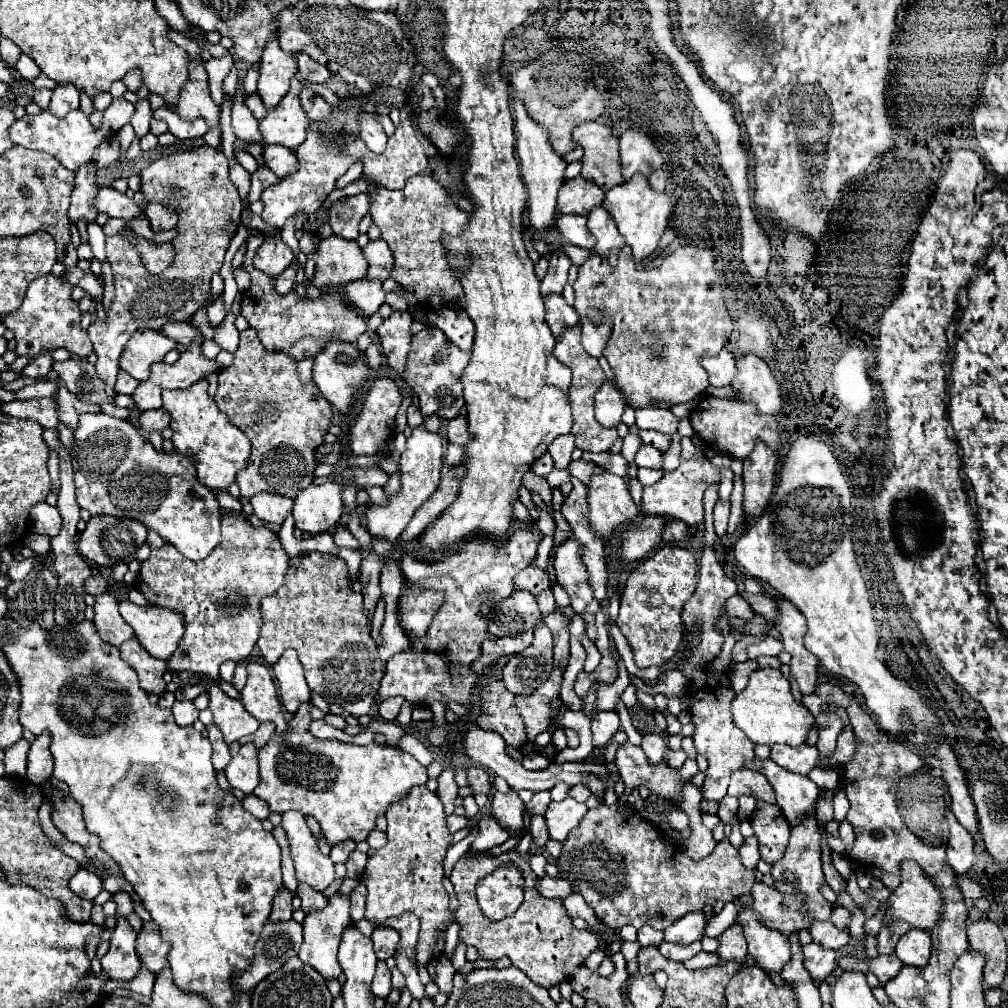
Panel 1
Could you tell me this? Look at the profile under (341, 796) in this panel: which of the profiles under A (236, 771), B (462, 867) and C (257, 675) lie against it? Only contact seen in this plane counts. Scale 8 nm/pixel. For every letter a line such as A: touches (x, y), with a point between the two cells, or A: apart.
A: touches (259, 770)
B: apart
C: touches (285, 729)

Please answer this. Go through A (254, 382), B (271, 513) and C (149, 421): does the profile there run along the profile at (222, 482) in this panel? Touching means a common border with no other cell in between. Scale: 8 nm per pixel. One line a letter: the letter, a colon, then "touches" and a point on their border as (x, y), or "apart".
A: touches (238, 429)
B: apart
C: touches (168, 413)

